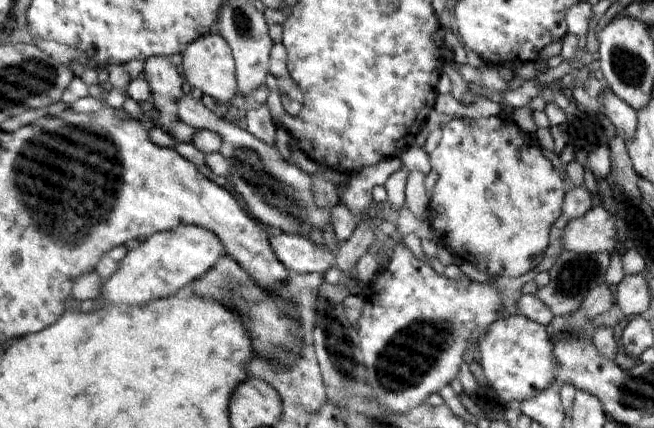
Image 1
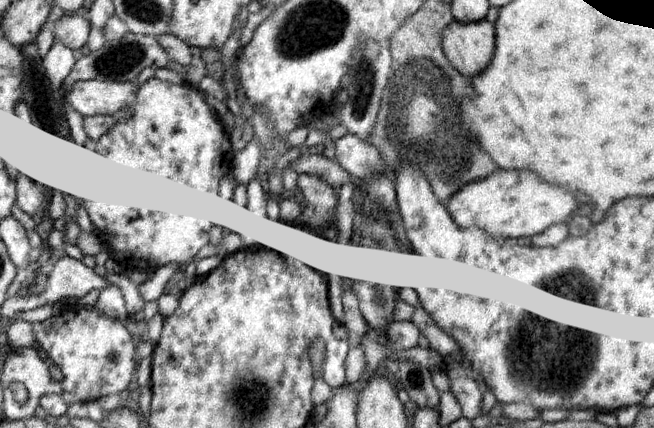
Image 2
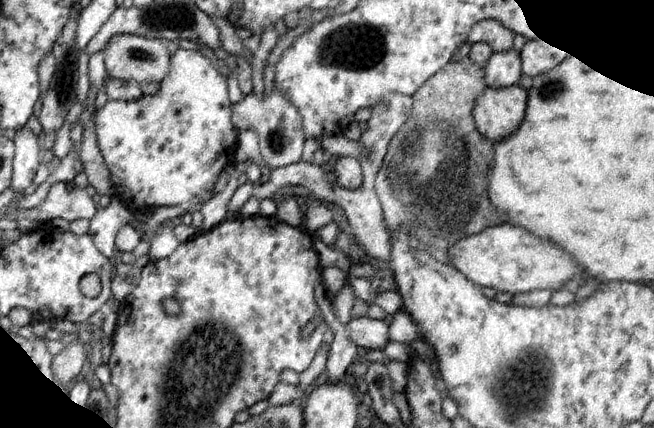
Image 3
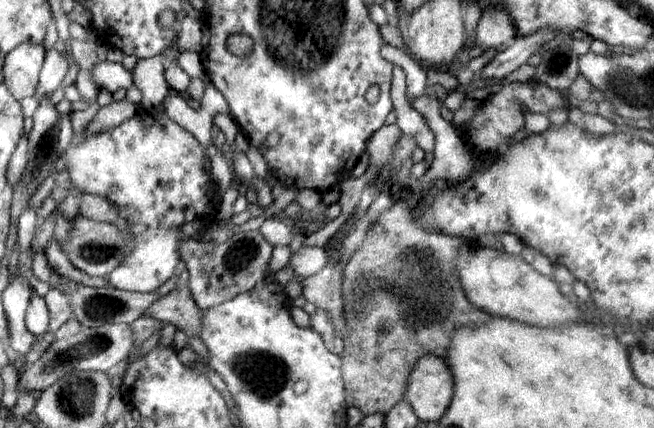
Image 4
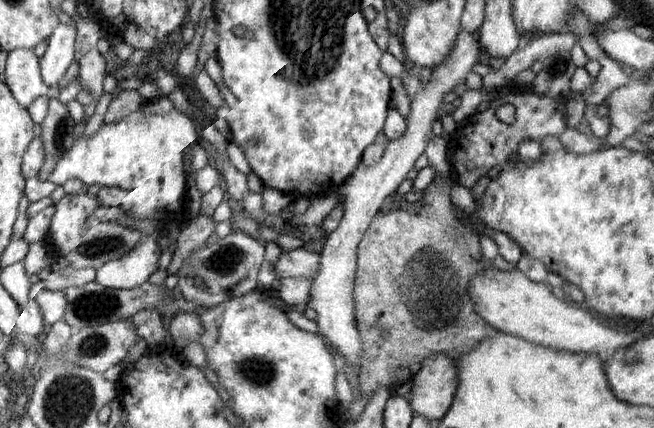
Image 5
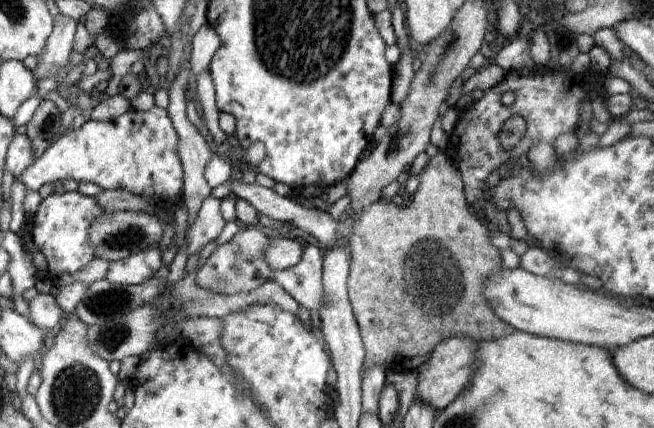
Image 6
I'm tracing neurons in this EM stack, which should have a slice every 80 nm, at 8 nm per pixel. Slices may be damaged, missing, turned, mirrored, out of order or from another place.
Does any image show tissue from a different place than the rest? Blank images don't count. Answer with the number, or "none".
none

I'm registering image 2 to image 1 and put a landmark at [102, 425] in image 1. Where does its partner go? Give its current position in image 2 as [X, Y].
[611, 81]

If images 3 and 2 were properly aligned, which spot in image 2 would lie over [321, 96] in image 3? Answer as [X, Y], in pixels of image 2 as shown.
[297, 82]

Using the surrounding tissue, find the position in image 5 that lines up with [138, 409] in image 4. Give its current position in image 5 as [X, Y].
[131, 413]

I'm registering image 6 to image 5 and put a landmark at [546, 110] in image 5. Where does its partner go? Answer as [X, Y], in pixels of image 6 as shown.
[553, 98]

